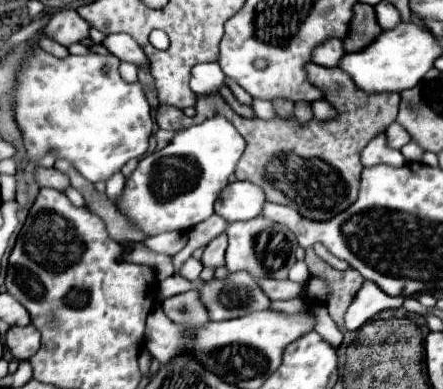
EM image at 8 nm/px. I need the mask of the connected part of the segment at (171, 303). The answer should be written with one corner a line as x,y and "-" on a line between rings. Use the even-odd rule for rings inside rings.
195,289
165,299
161,303
161,309
173,323
179,323
183,327
201,327
203,323
211,321
207,315
207,307
199,303
199,291

